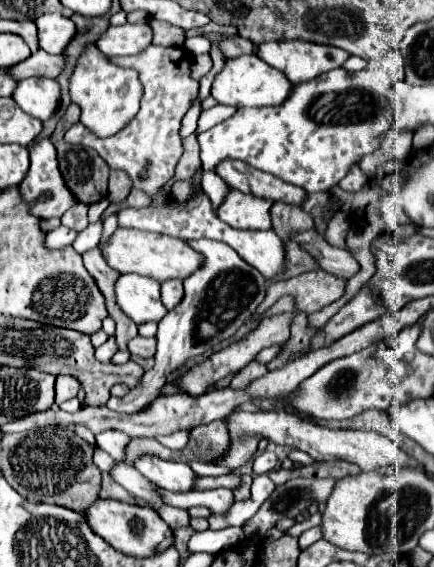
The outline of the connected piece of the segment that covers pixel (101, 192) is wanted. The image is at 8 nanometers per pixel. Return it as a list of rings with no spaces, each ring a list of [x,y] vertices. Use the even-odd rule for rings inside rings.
[[[71,104],[65,112],[65,116],[59,120],[53,136],[51,136],[51,142],[53,146],[57,148],[57,158],[59,158],[59,170],[65,178],[65,184],[67,188],[71,188],[71,192],[75,194],[75,198],[79,202],[85,202],[85,204],[93,204],[93,202],[99,202],[107,196],[107,180],[109,180],[109,168],[107,164],[103,164],[103,158],[93,150],[93,148],[85,148],[85,146],[71,146],[63,140],[63,134],[75,124],[79,122],[79,116],[81,116],[81,108],[77,108],[75,104]]]

